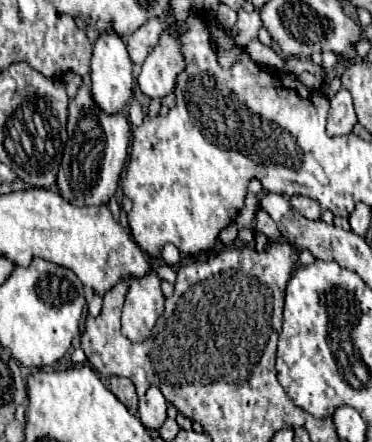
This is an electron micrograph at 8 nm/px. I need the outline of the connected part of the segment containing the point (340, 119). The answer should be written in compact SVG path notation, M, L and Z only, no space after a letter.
M340 90L330 100L330 112L328 112L326 132L330 136L344 136L344 134L350 134L350 130L352 130L354 124L356 124L356 114L354 114L352 96L350 96L350 92Z

